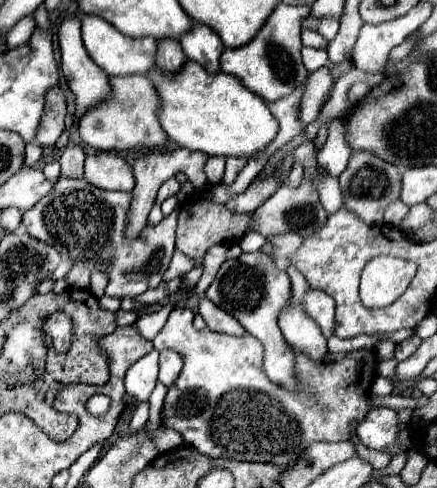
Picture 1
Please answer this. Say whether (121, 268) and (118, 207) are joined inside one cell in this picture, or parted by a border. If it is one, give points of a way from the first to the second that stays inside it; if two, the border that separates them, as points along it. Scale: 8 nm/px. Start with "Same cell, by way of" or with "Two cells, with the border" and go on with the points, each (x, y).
Same cell, by way of (116, 238)

